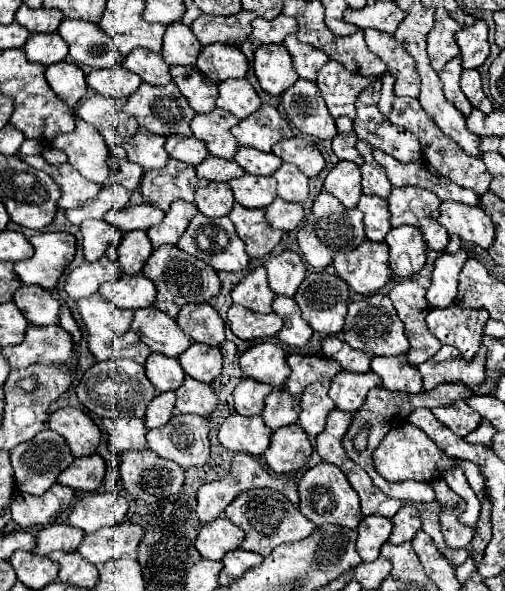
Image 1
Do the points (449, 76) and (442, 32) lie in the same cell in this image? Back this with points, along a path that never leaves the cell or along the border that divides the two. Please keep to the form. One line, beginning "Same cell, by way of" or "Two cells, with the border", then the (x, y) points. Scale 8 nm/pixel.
Two cells, with the border (439, 74), (443, 70), (443, 67), (445, 67), (445, 65), (449, 61), (451, 61), (451, 59), (453, 59), (453, 57), (460, 56)

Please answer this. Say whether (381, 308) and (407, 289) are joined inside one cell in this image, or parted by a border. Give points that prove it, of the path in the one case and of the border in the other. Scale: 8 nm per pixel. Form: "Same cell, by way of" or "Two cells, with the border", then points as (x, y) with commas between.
Two cells, with the border (386, 292), (392, 301), (399, 319), (404, 323), (404, 332), (410, 345), (406, 354)

